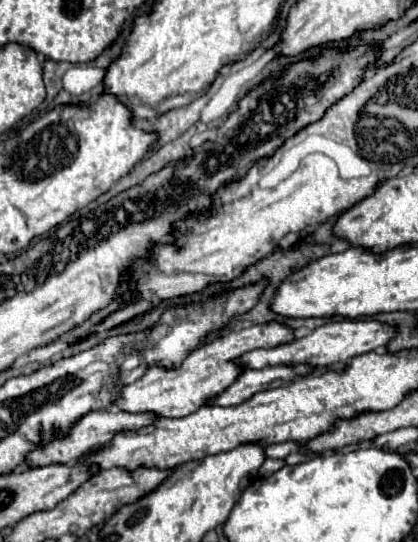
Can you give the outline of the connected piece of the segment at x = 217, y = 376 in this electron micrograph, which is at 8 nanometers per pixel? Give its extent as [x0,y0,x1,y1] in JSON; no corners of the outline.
[115,321,295,417]

